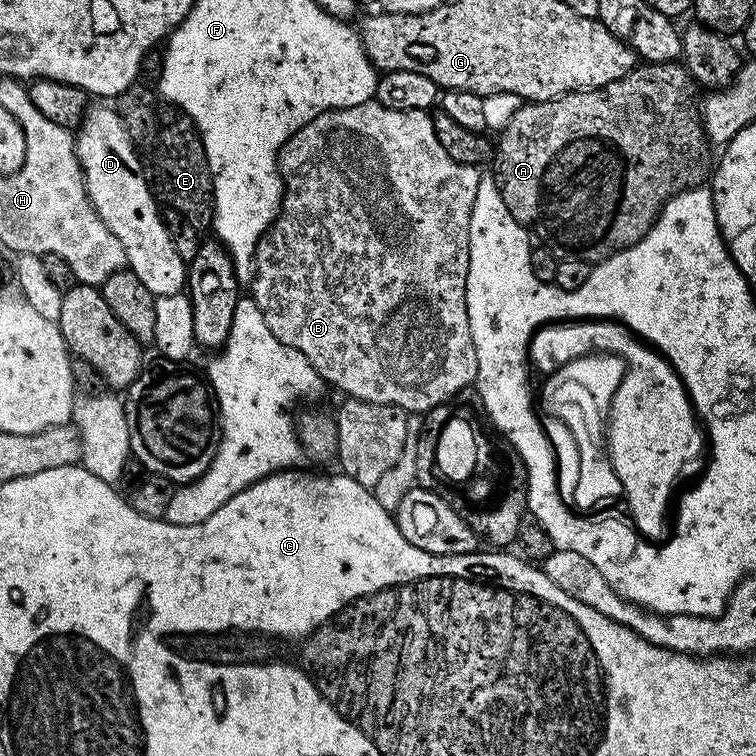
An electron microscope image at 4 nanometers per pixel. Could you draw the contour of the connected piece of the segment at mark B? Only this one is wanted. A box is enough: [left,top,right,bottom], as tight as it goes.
[250,98,482,414]

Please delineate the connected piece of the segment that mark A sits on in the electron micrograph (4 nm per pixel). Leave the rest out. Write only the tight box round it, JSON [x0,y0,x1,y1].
[494,62,710,262]

